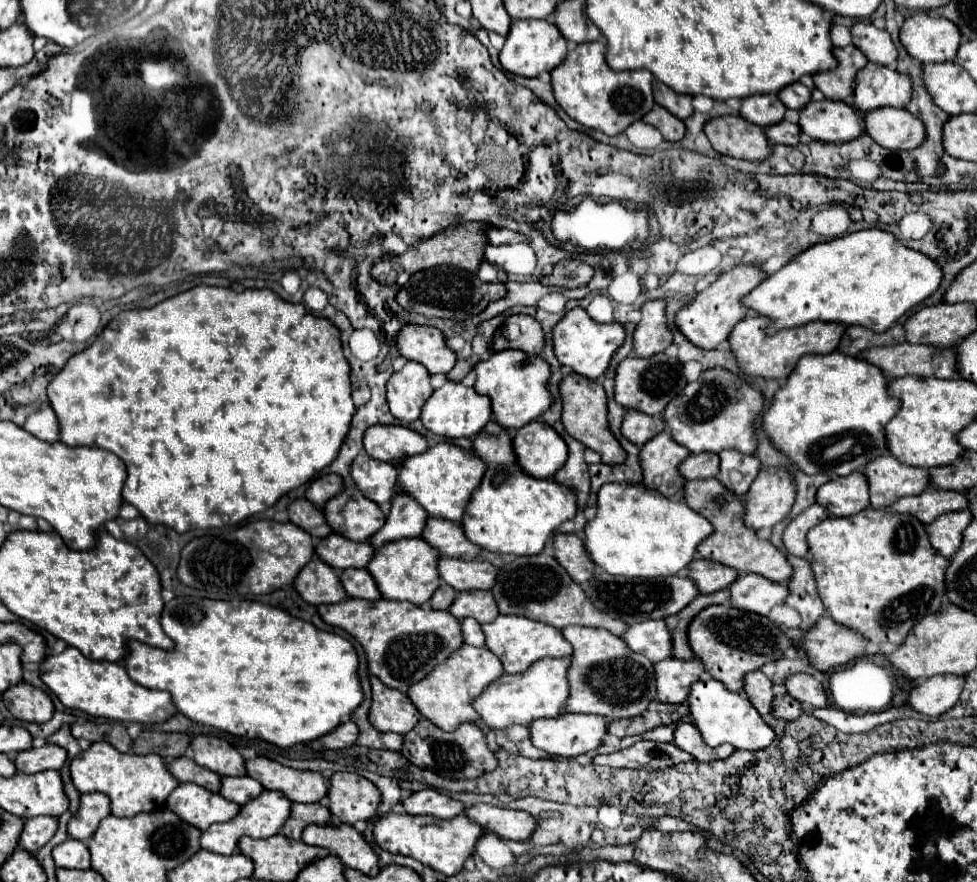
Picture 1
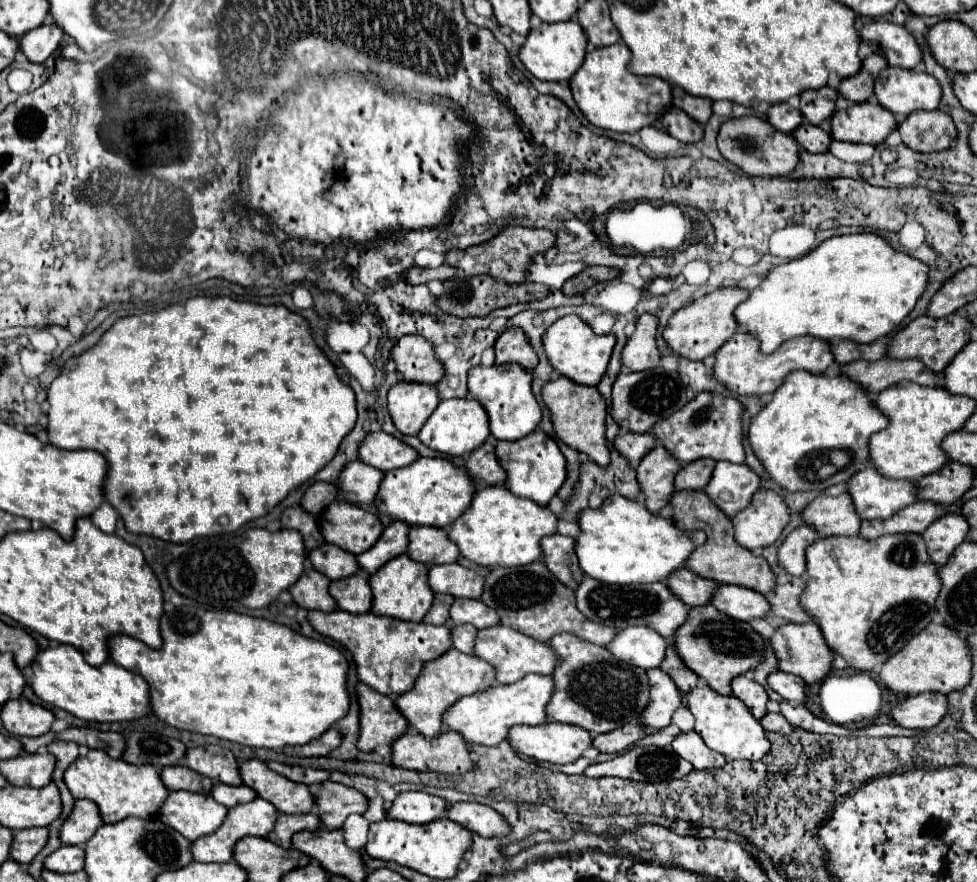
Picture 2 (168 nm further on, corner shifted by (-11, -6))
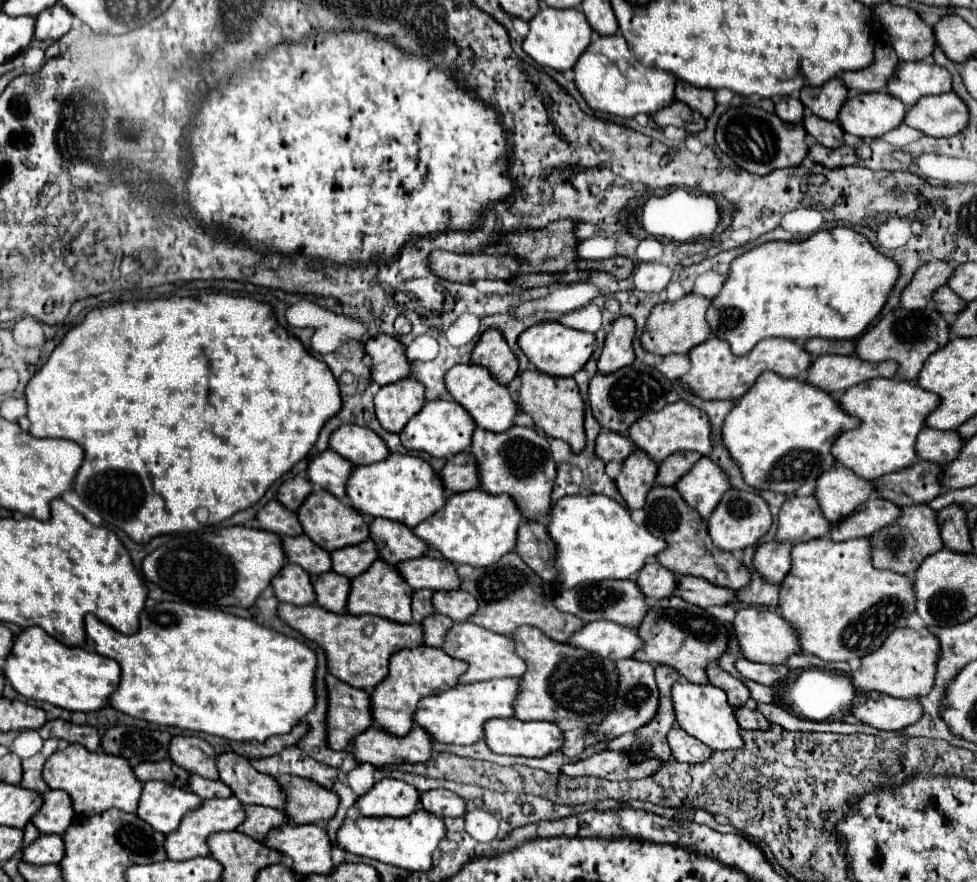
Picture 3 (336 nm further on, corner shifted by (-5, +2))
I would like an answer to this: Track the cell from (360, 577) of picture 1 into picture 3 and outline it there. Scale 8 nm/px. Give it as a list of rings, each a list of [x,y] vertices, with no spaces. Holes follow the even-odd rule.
[[[328,571],[312,577],[312,585],[316,591],[316,603],[328,611],[344,613],[348,595],[350,595],[350,579],[338,575],[336,571]]]

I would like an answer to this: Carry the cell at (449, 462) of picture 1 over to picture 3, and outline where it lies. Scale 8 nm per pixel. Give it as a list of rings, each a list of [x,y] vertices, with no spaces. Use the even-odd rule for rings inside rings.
[[[392,453],[390,459],[384,459],[374,465],[354,467],[348,479],[346,493],[352,499],[354,509],[362,515],[402,521],[408,527],[416,527],[418,523],[426,521],[446,503],[446,489],[434,467],[420,457],[400,453]]]

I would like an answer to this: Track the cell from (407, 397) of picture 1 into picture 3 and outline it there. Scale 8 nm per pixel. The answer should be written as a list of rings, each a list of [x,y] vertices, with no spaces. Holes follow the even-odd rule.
[[[414,377],[400,379],[396,383],[380,387],[374,397],[376,417],[386,431],[400,433],[402,427],[416,415],[426,403],[424,387]]]

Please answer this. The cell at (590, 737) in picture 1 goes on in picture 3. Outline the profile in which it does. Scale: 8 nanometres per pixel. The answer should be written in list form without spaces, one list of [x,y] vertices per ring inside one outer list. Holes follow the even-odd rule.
[[[490,719],[484,725],[484,741],[494,753],[546,757],[562,749],[564,733],[550,721]]]

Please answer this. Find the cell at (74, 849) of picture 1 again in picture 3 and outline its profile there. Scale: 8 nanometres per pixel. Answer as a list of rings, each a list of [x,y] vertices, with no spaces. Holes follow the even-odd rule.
[[[42,835],[32,845],[24,849],[24,861],[46,865],[46,863],[60,863],[64,857],[64,841],[58,835]]]

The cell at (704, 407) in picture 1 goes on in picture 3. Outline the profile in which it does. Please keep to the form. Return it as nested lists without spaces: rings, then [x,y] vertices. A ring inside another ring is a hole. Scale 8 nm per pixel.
[[[684,399],[666,405],[662,411],[646,413],[630,427],[628,435],[636,443],[636,447],[646,451],[656,463],[664,461],[668,455],[674,455],[678,451],[698,451],[702,455],[708,455],[714,449],[712,425],[708,415]]]

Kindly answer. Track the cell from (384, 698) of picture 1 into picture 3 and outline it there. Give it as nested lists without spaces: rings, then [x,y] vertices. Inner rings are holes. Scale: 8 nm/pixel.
[[[334,675],[326,677],[328,685],[328,747],[334,751],[346,751],[362,731],[374,725],[370,695],[348,683],[342,683]]]

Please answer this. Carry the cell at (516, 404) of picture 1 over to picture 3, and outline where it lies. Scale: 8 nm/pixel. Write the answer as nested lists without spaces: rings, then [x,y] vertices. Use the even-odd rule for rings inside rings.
[[[474,363],[470,365],[456,365],[448,371],[446,375],[446,387],[448,393],[454,397],[456,403],[460,403],[476,421],[478,427],[486,429],[486,431],[508,431],[510,425],[514,425],[514,417],[518,413],[518,401],[512,399],[508,385],[502,385],[494,379],[494,375],[490,375],[490,371],[486,371],[486,367],[478,367]]]

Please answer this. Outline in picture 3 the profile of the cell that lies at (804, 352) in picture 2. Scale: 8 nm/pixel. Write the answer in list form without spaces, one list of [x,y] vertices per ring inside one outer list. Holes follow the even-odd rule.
[[[712,337],[690,351],[692,369],[680,379],[690,391],[702,399],[740,399],[764,371],[776,371],[782,377],[806,377],[812,355],[792,339],[764,339],[750,351],[750,355],[732,355],[730,345],[724,339]]]

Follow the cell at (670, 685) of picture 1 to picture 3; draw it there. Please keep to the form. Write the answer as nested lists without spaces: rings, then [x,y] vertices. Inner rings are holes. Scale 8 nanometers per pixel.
[[[622,659],[622,661],[616,661],[616,667],[620,673],[616,705],[614,705],[614,711],[600,725],[592,727],[596,741],[610,741],[628,731],[640,729],[646,723],[650,723],[650,719],[654,719],[654,715],[658,713],[658,685],[654,679],[654,665],[638,659]]]

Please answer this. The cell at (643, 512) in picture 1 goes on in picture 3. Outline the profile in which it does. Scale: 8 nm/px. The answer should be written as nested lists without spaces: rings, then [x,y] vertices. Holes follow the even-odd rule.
[[[570,495],[562,497],[552,507],[552,521],[548,531],[558,543],[556,567],[560,571],[558,583],[562,590],[576,587],[586,581],[602,579],[630,579],[646,565],[646,559],[656,557],[668,545],[664,539],[656,539],[646,525],[638,525],[630,517],[630,509],[606,499],[606,495]]]

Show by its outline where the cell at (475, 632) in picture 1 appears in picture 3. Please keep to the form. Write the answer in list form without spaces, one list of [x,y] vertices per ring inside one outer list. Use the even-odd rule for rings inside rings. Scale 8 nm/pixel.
[[[434,613],[434,615],[426,617],[422,621],[424,643],[432,645],[432,647],[442,647],[442,635],[446,635],[446,631],[450,631],[452,625],[454,625],[454,621],[446,615],[440,615],[440,613]]]

